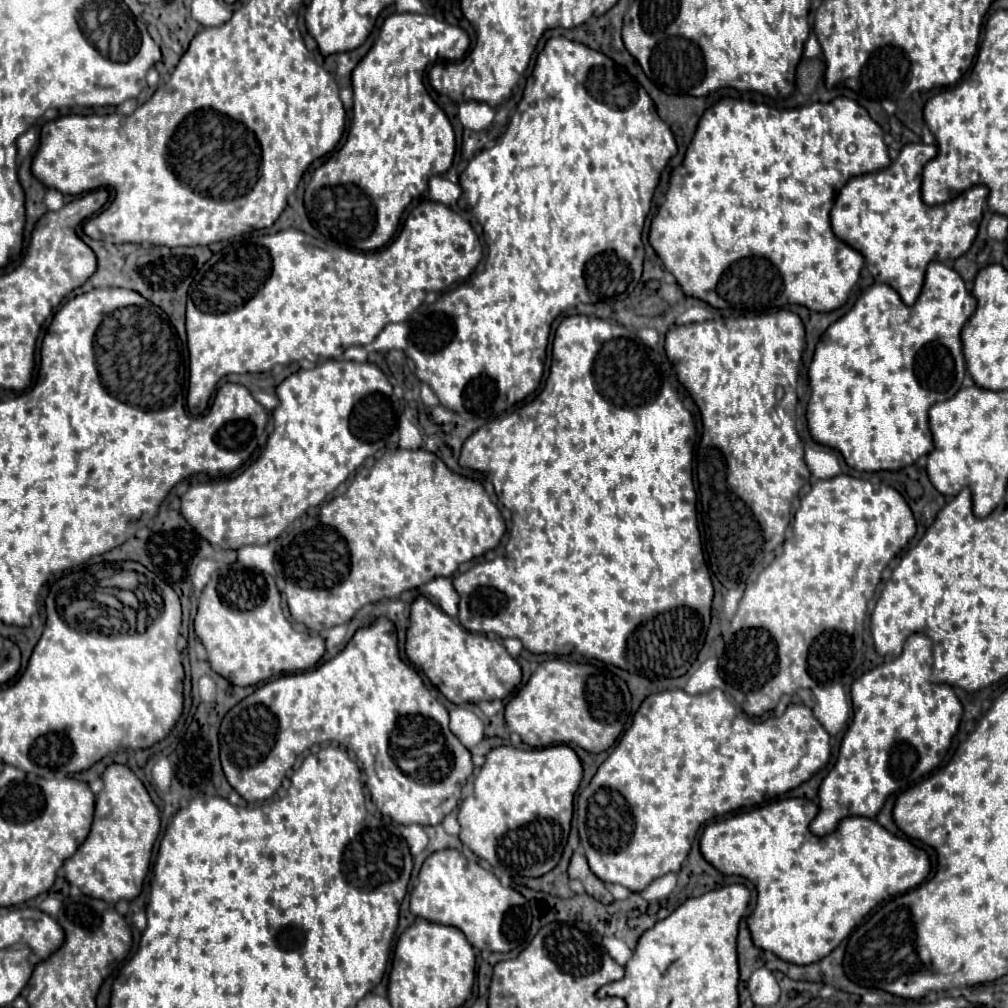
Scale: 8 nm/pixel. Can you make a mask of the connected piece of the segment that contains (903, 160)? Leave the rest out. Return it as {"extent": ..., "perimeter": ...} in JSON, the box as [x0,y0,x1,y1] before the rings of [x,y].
{"extent":[831,144,987,306],"perimeter":[[[907,144],[887,168],[851,178],[831,210],[833,234],[861,252],[875,282],[889,284],[907,306],[915,304],[929,262],[955,260],[971,248],[987,200],[987,186],[979,184],[945,204],[927,206],[921,200],[921,172],[935,154],[935,146]]]}

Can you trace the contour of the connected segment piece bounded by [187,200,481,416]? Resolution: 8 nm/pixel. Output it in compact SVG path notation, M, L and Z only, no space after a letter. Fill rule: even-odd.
M423 202L417 208L411 210L411 214L407 216L399 236L385 248L370 252L356 252L353 250L343 250L341 246L337 246L334 242L324 242L297 228L287 228L281 230L277 234L265 234L265 236L239 236L229 240L227 244L223 244L221 250L217 250L199 270L197 276L189 288L189 298L187 298L187 348L189 348L189 394L187 394L187 408L193 416L199 416L205 412L209 398L217 386L217 382L225 376L225 374L245 374L245 372L267 372L277 364L289 364L295 360L309 360L309 362L325 362L329 358L341 358L341 354L349 348L349 346L365 346L369 342L373 342L379 334L379 330L383 330L383 326L391 324L391 322L403 322L407 320L415 308L425 300L427 292L439 292L449 288L453 282L467 278L475 266L481 260L481 244L479 238L471 224L465 220L459 213L453 212L451 208L447 208L441 202Z

